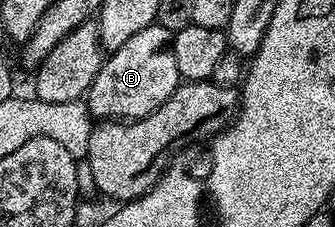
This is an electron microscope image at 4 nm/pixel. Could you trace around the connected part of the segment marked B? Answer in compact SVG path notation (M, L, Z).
M154 24L137 31L129 43L114 50L97 71L85 104L92 118L99 121L136 121L161 107L181 84L177 59L173 59L172 33Z

